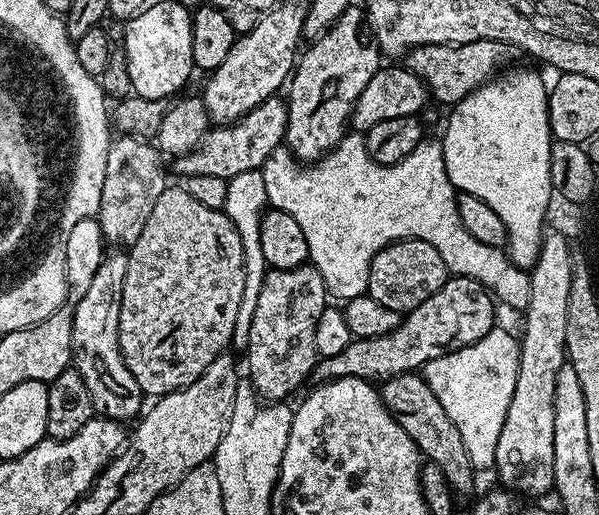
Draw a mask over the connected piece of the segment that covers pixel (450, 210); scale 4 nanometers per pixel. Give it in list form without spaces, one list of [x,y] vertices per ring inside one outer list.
[[[347,133],[333,151],[307,163],[295,159],[289,147],[283,145],[272,152],[260,170],[248,170],[247,173],[237,174],[236,177],[227,180],[227,183],[229,187],[223,211],[236,225],[240,234],[245,263],[244,294],[241,297],[231,339],[235,350],[238,348],[238,351],[244,351],[247,347],[252,315],[256,311],[257,298],[268,270],[260,244],[260,221],[268,205],[266,199],[273,210],[288,213],[288,217],[292,217],[292,221],[300,225],[300,230],[304,232],[304,241],[308,241],[309,262],[326,282],[327,296],[334,298],[335,295],[339,301],[367,294],[366,286],[372,257],[376,257],[376,253],[389,243],[401,239],[419,239],[428,241],[428,245],[436,245],[436,250],[440,252],[440,257],[444,257],[444,265],[451,276],[463,275],[475,279],[501,306],[503,303],[504,306],[522,313],[525,312],[530,300],[529,274],[518,267],[503,248],[484,245],[476,241],[476,237],[472,237],[468,229],[464,229],[464,221],[460,221],[458,195],[444,165],[441,142],[434,140],[433,143],[430,137],[423,138],[422,143],[416,145],[412,153],[408,153],[408,157],[392,165],[372,161],[372,157],[368,157],[365,138],[358,133]]]

